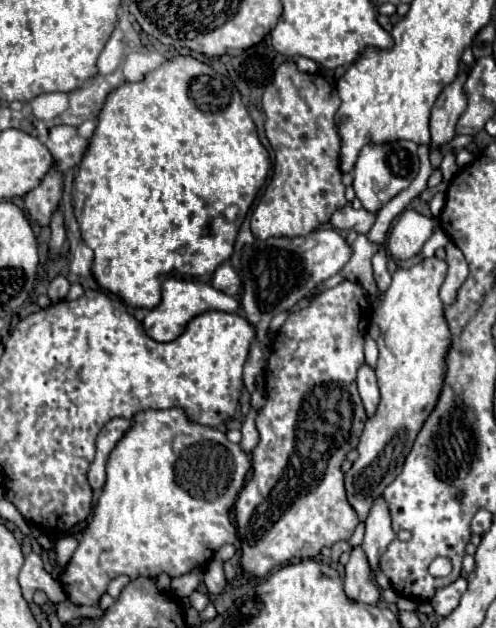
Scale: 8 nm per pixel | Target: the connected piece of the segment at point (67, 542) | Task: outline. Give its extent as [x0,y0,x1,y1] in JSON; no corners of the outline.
[55,534,77,567]

